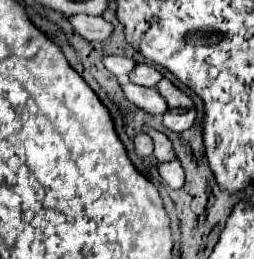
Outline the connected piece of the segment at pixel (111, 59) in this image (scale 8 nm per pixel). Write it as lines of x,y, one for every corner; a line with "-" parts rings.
108,55
108,57
104,57
104,67
110,71
110,73
114,73
114,75
128,75
134,67
136,67
136,63
132,61
132,59
128,59
128,57
120,57
120,55

